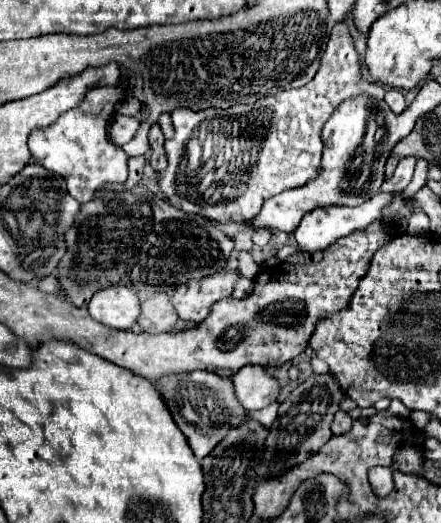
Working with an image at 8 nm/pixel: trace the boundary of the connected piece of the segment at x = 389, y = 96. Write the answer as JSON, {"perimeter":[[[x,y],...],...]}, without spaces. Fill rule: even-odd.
{"perimeter":[[[387,90],[385,92],[385,102],[387,102],[387,106],[395,112],[395,114],[401,114],[407,106],[405,106],[405,98],[403,98],[403,94],[399,92],[399,90]]]}

